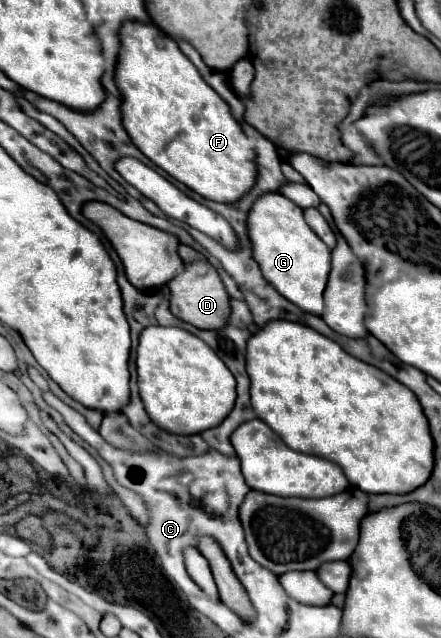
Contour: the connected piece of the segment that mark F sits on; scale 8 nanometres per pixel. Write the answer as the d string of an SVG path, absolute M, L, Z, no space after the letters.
M128 21L120 27L118 33L122 47L116 67L116 83L124 95L124 127L134 145L152 163L156 163L160 169L184 183L194 193L218 203L236 203L238 199L242 199L256 181L256 149L244 135L240 123L232 117L230 105L222 101L222 97L218 97L218 93L214 93L210 85L206 85L192 61L178 49L176 41L166 37L156 25Z

